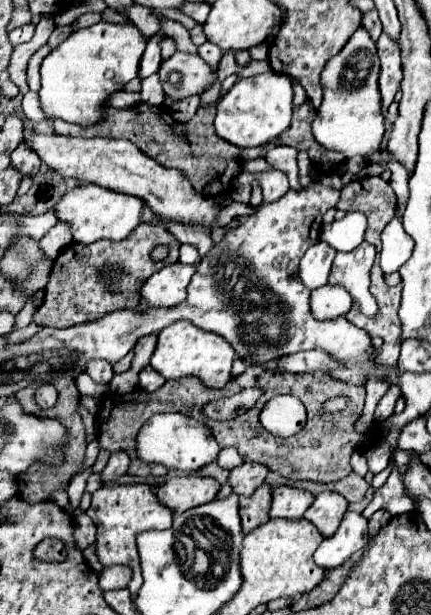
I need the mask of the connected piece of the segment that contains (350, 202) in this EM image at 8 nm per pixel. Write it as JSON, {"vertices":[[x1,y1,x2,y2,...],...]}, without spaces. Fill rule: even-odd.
{"vertices":[[373,176,352,181,346,188,342,188,342,196,336,206,346,212,360,210,368,216,366,240,372,242,376,250,380,250,380,232,394,218,394,210,397,207,397,198,389,182,381,183,377,184,373,192],[385,183,388,185,387,190]]}

